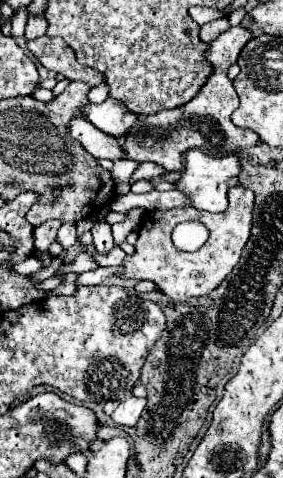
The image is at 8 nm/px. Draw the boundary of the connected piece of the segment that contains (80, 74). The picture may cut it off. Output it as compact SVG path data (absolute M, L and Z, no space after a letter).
M36 37L32 41L26 41L26 47L30 53L50 71L64 75L70 81L84 81L90 87L100 85L104 81L100 71L94 71L90 67L84 67L76 61L74 51L58 37Z

